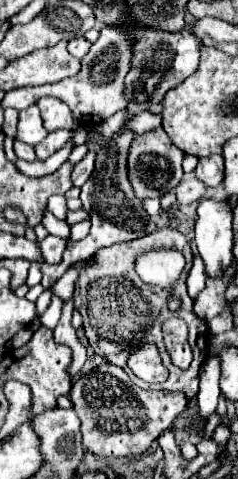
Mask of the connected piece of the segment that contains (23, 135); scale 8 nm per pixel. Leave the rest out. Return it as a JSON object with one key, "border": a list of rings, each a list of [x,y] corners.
{"border":[[[36,105],[20,111],[20,121],[18,121],[18,131],[16,131],[16,141],[36,145],[40,143],[48,133],[44,131],[44,125],[40,123],[40,111]]]}

